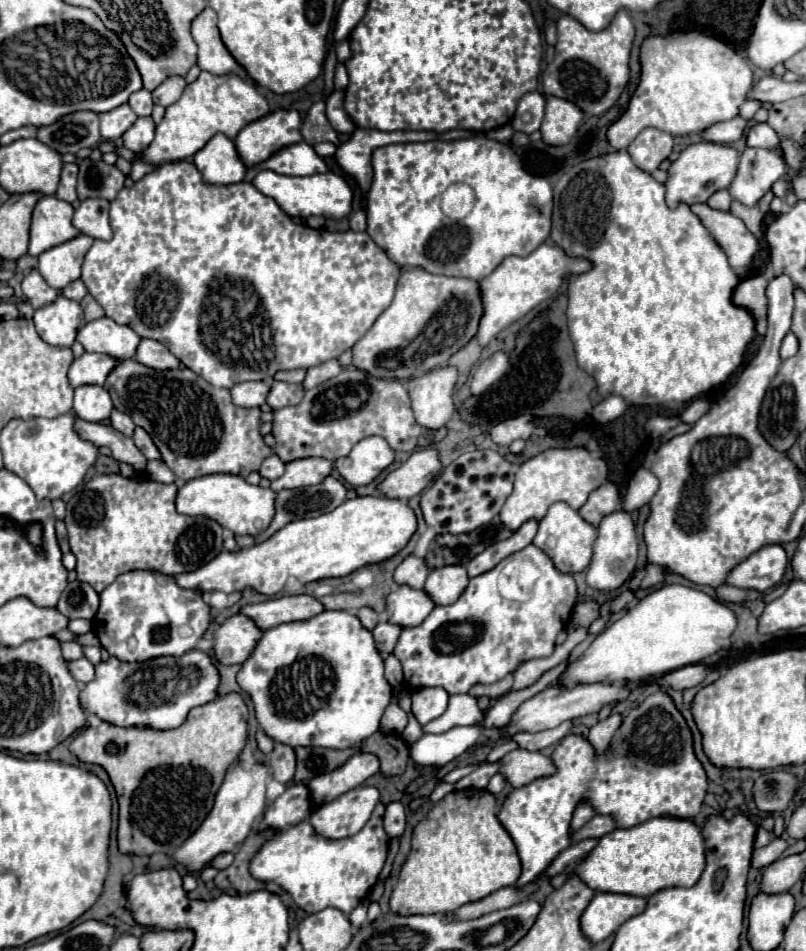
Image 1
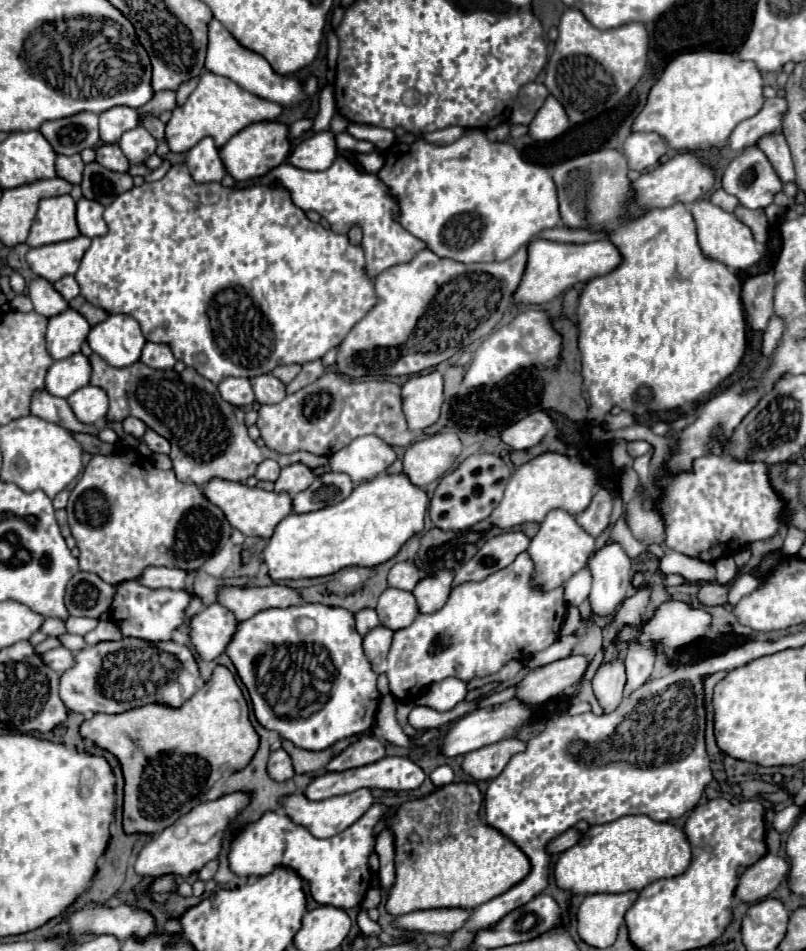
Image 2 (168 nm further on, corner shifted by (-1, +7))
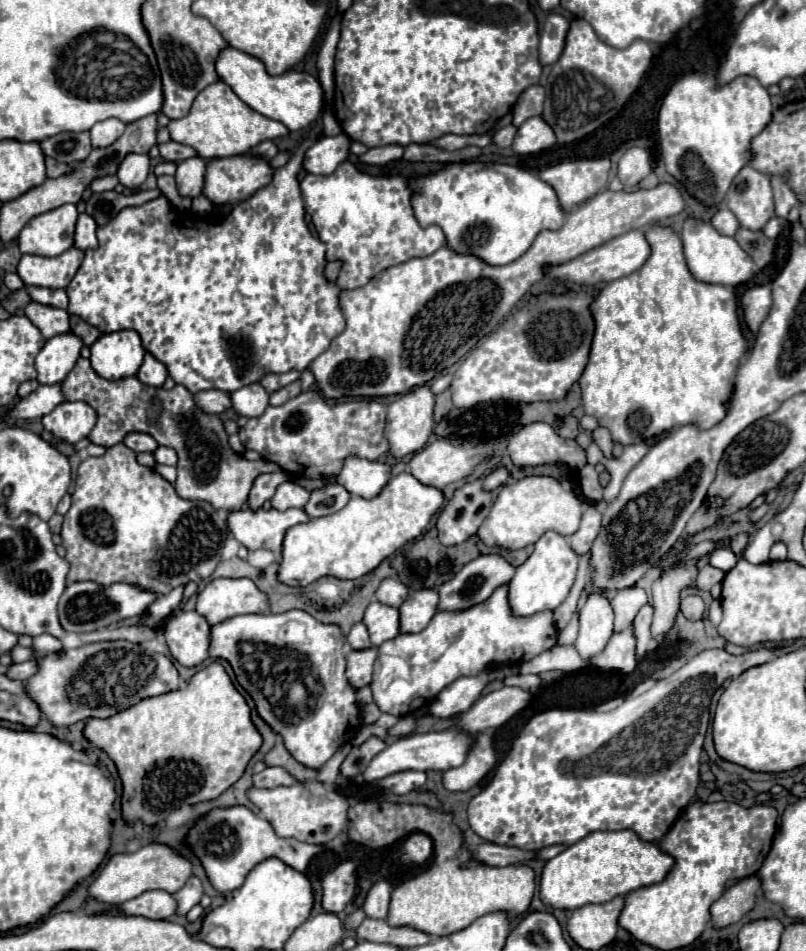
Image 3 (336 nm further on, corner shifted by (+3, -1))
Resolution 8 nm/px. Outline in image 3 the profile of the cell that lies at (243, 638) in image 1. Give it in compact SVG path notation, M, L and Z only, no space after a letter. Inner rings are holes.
M176 611L164 623L164 635L172 657L182 667L196 667L208 657L210 625L196 611Z

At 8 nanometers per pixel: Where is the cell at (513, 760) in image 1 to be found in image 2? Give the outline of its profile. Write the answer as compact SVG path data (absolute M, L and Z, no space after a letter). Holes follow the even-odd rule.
M512 737L512 739L502 739L498 743L486 745L482 749L470 751L464 757L462 769L472 775L474 779L494 779L498 777L504 767L508 765L508 761L516 755L526 751L526 743Z

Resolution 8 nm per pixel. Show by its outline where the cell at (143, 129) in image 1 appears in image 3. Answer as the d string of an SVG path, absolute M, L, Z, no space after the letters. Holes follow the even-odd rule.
M126 155L126 159L118 167L118 181L126 189L138 189L150 171L148 155Z

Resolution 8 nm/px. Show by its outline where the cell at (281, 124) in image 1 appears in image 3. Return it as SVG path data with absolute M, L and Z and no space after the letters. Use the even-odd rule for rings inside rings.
M236 155L236 157L226 157L226 159L210 159L206 163L202 195L206 199L210 199L214 205L240 203L240 201L252 197L266 183L270 183L272 173L274 173L274 169L264 159L246 159L246 155Z

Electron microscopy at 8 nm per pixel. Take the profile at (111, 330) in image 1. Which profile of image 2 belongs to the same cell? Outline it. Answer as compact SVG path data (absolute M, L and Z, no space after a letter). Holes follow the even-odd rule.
M110 315L88 333L90 349L114 367L128 367L140 359L146 343L142 329L130 315Z

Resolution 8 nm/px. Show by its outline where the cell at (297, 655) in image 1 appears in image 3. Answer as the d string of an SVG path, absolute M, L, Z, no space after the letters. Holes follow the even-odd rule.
M286 611L286 613L254 613L254 615L236 615L234 619L226 619L218 625L212 625L210 627L210 647L208 647L208 655L212 659L228 659L236 677L238 677L238 683L252 695L252 699L256 701L256 709L258 713L262 715L262 719L276 731L284 737L284 743L286 743L286 749L292 753L292 757L296 761L300 761L304 767L310 767L310 769L320 769L344 743L348 743L360 729L360 709L356 705L356 691L350 687L350 683L346 683L346 657L342 655L342 643L344 643L344 635L340 631L338 625L324 625L320 621L316 621L312 615L308 615L306 611ZM292 625L298 625L298 631L292 633Z

